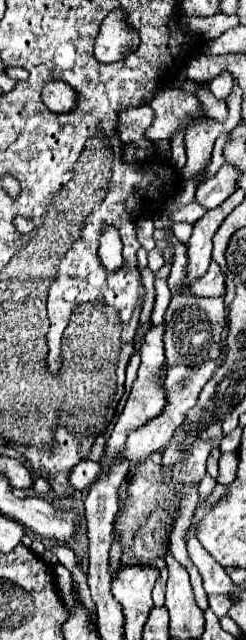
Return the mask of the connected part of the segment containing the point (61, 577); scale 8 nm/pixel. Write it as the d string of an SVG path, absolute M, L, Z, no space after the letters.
M56 565L56 583L60 589L60 597L64 599L66 607L72 607L72 575L64 565Z

